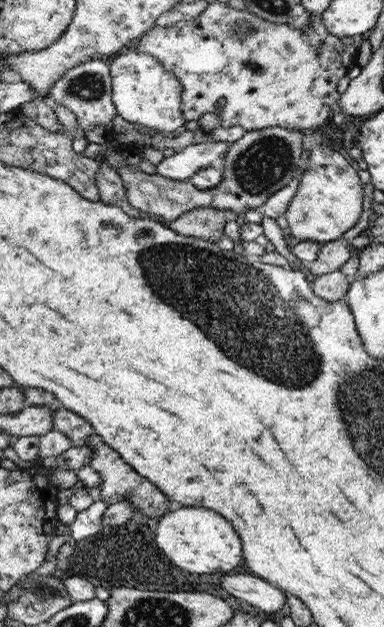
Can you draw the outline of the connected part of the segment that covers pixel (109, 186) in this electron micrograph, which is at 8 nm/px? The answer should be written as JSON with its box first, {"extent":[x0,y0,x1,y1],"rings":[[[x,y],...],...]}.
{"extent":[97,158,154,219],"rings":[[[102,158],[101,169],[97,173],[97,188],[101,192],[101,201],[108,205],[121,207],[130,217],[154,219],[154,215],[136,209],[128,201],[125,185],[117,174],[114,165],[110,165]]]}

